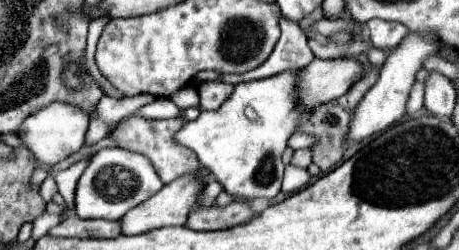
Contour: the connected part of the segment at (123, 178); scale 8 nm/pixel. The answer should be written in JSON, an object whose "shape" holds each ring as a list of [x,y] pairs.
{"shape":[[[105,148],[91,158],[89,166],[85,168],[83,176],[77,182],[77,194],[75,194],[77,216],[119,220],[127,210],[145,202],[161,188],[163,188],[161,178],[157,176],[153,164],[143,154],[123,148]]]}

